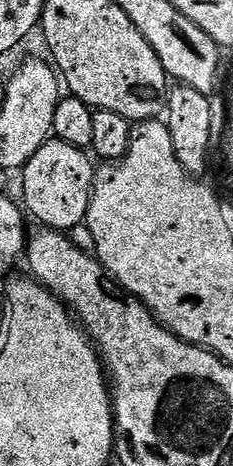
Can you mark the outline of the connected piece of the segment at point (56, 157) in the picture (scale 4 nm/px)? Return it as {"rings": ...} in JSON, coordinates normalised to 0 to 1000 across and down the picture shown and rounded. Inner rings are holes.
{"rings":[[[215,298],[99,354],[99,429],[90,438],[120,457],[167,470],[193,489],[236,489],[253,498],[300,500],[305,491],[373,470],[391,410],[408,397],[412,354],[391,354],[395,337],[352,318],[296,313],[296,305]]]}

